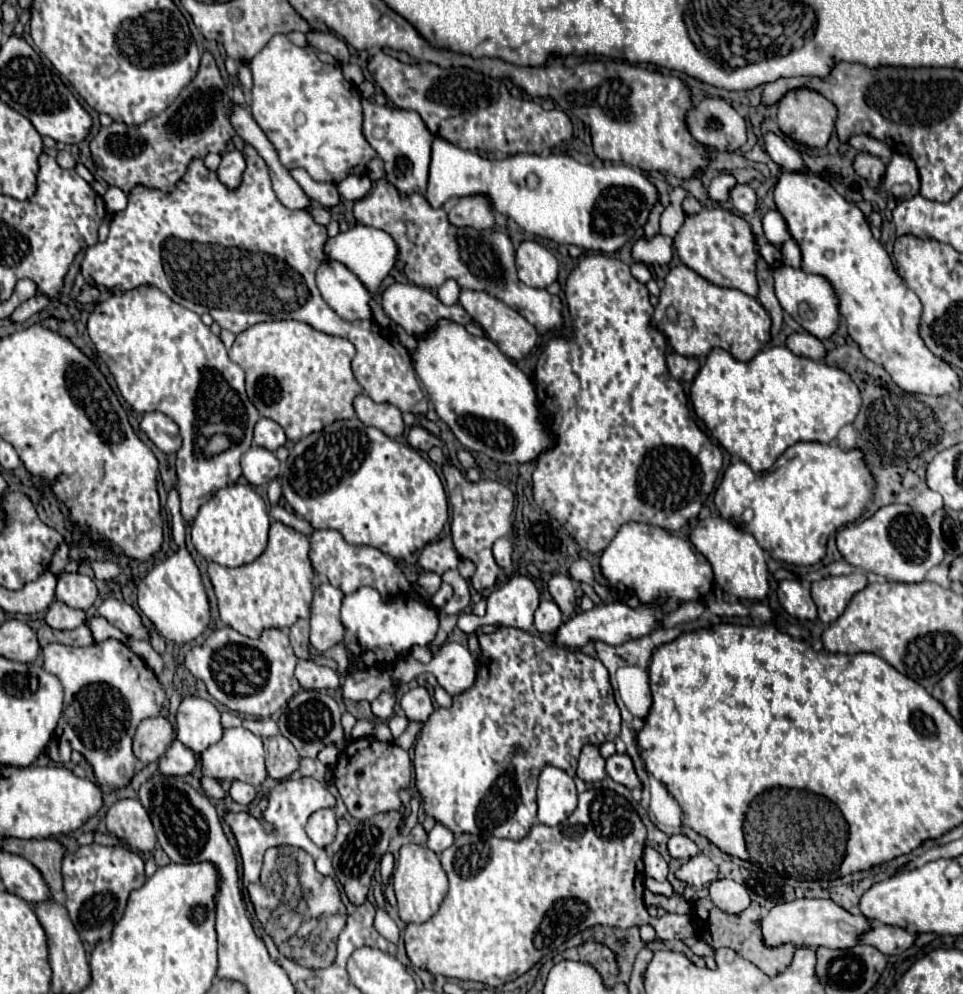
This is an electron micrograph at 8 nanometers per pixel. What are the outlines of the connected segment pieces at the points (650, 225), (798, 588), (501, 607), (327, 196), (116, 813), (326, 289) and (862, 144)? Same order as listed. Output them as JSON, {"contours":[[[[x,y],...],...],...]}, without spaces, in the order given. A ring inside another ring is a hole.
{"contours":[[[[655,206],[655,210],[649,216],[647,226],[644,226],[645,240],[651,240],[653,236],[659,234],[659,216],[661,216],[661,206]]],[[[783,580],[777,588],[781,608],[797,620],[815,620],[817,606],[811,598],[811,592],[797,580]]],[[[513,576],[505,586],[493,590],[487,598],[487,614],[483,617],[461,613],[457,626],[465,633],[472,633],[483,625],[511,626],[529,630],[533,614],[539,606],[539,590],[529,576]]],[[[303,168],[291,170],[291,176],[299,182],[299,186],[303,188],[303,192],[305,192],[311,200],[319,202],[321,206],[331,208],[331,206],[337,206],[337,204],[339,204],[341,196],[339,196],[337,184],[333,184],[333,182],[317,182],[317,180],[313,180]]],[[[117,800],[105,818],[107,830],[117,836],[129,850],[149,854],[157,844],[155,830],[151,826],[147,810],[143,810],[139,800]]],[[[325,260],[317,270],[317,286],[325,302],[343,318],[343,320],[371,320],[371,300],[373,294],[365,284],[341,262]]],[[[853,134],[853,136],[849,138],[849,144],[851,144],[857,152],[869,152],[869,154],[875,154],[875,156],[883,158],[885,164],[889,162],[889,158],[891,158],[891,154],[893,154],[883,142],[875,140],[875,138],[869,136],[869,134]]]]}

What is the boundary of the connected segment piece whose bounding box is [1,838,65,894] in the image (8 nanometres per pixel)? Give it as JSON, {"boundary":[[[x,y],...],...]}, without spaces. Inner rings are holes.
{"boundary":[[[3,838],[1,848],[27,858],[45,878],[49,890],[53,894],[63,890],[61,878],[61,858],[65,854],[63,846],[53,838],[39,838],[39,840],[23,840],[23,838]]]}

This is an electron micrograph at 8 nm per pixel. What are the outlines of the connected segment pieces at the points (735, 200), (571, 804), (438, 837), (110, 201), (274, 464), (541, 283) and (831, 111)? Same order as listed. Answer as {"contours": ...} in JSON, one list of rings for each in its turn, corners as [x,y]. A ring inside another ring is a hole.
{"contours":[[[[737,184],[731,190],[731,204],[741,212],[741,214],[753,214],[757,208],[757,198],[751,186],[741,186]]],[[[545,766],[537,786],[537,820],[555,826],[567,818],[577,806],[575,780],[561,768]]],[[[435,824],[435,828],[429,832],[429,840],[427,840],[427,846],[431,848],[431,850],[435,850],[437,854],[441,854],[445,848],[449,848],[451,844],[453,844],[453,832],[447,828],[447,826],[443,826],[443,824]]],[[[109,188],[107,194],[103,196],[103,200],[105,200],[105,206],[109,212],[119,212],[127,206],[127,196],[119,188]]],[[[251,446],[241,458],[243,476],[249,484],[261,486],[269,484],[273,478],[279,476],[279,460],[273,452],[263,450],[261,446]]],[[[521,242],[517,248],[517,276],[533,288],[547,288],[557,280],[557,258],[537,242]]],[[[797,88],[797,90],[787,92],[779,100],[777,120],[779,120],[779,128],[781,128],[783,134],[795,138],[801,144],[815,146],[815,148],[823,148],[823,146],[827,146],[827,142],[831,138],[831,132],[835,130],[837,108],[823,94],[819,94],[815,90],[809,90],[809,88]]]]}

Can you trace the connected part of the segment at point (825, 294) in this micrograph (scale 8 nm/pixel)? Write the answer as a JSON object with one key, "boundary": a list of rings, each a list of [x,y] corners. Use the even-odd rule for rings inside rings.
{"boundary":[[[782,265],[774,270],[774,289],[783,310],[799,322],[809,334],[819,340],[829,338],[839,322],[839,310],[835,306],[835,294],[831,294],[831,286],[823,282],[823,278],[815,278],[815,274],[805,274],[803,270],[795,270],[791,266]]]}

